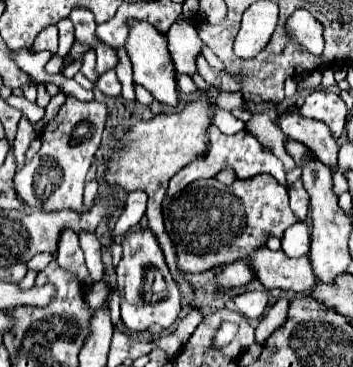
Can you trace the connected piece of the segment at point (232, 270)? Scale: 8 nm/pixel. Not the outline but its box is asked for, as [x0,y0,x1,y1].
[217,261,251,289]

